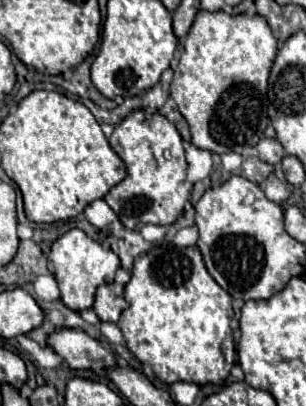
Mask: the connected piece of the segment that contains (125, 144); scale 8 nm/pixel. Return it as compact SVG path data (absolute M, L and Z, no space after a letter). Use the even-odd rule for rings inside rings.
M133 110L115 126L109 144L127 166L125 180L109 192L109 196L119 204L117 214L121 222L131 230L141 230L141 224L173 224L183 212L183 206L193 190L193 184L187 182L185 176L185 150L177 128L159 112Z

